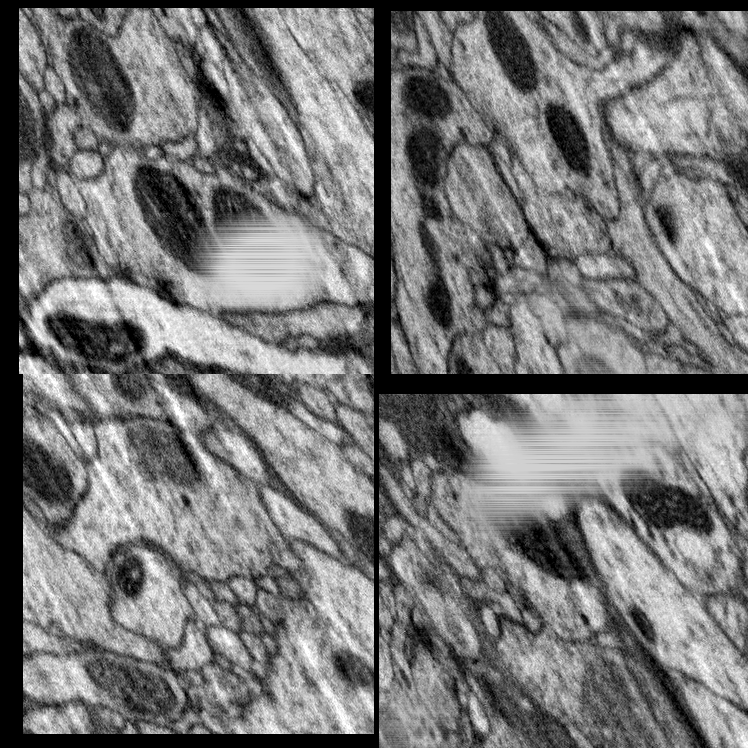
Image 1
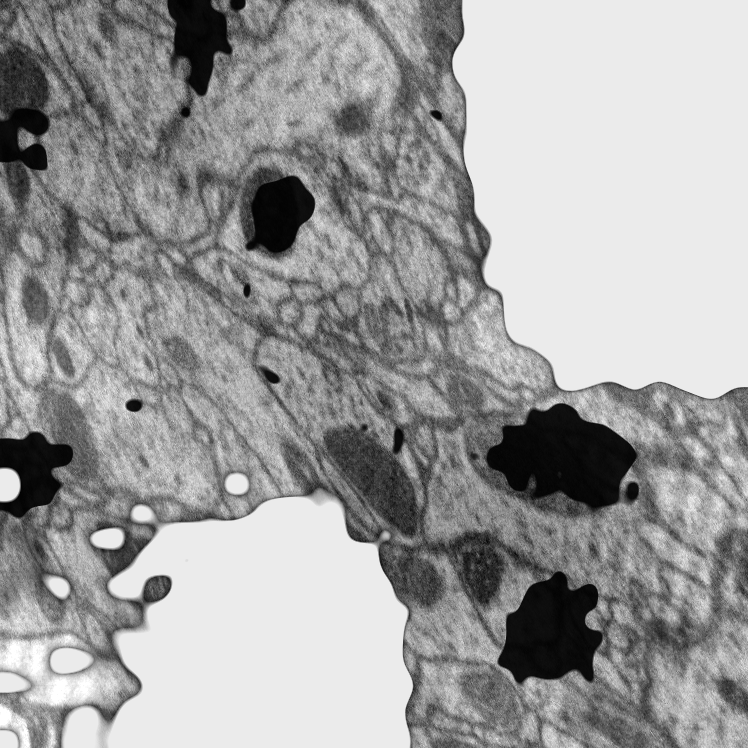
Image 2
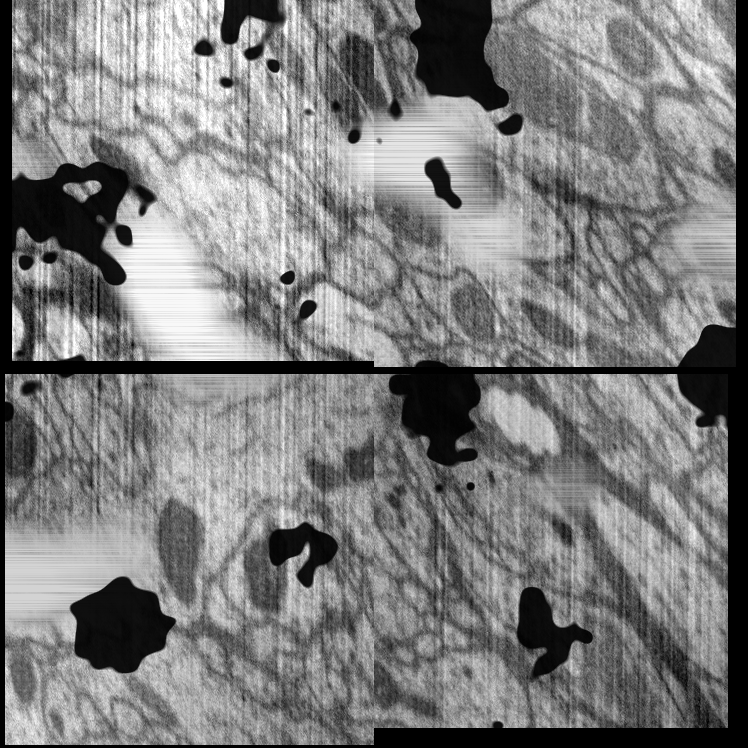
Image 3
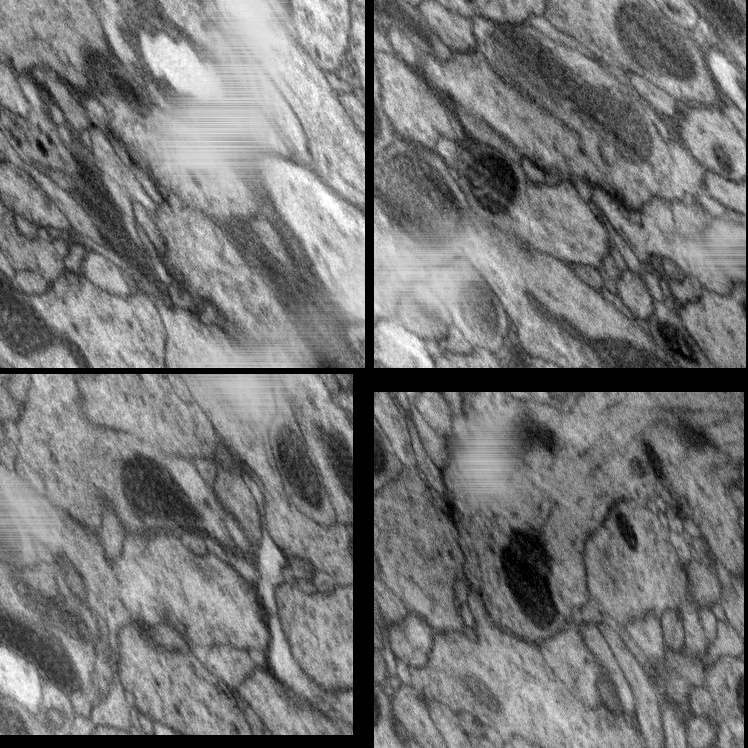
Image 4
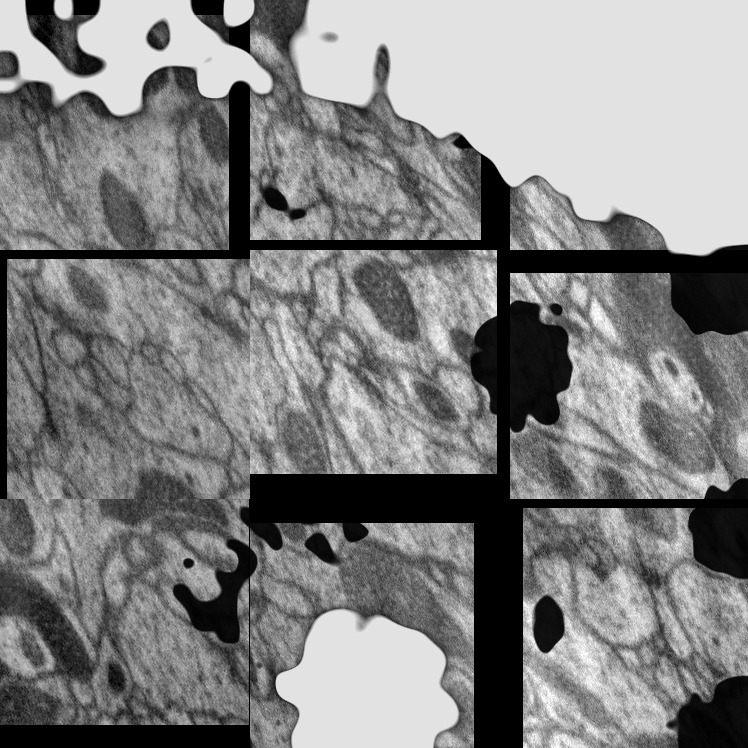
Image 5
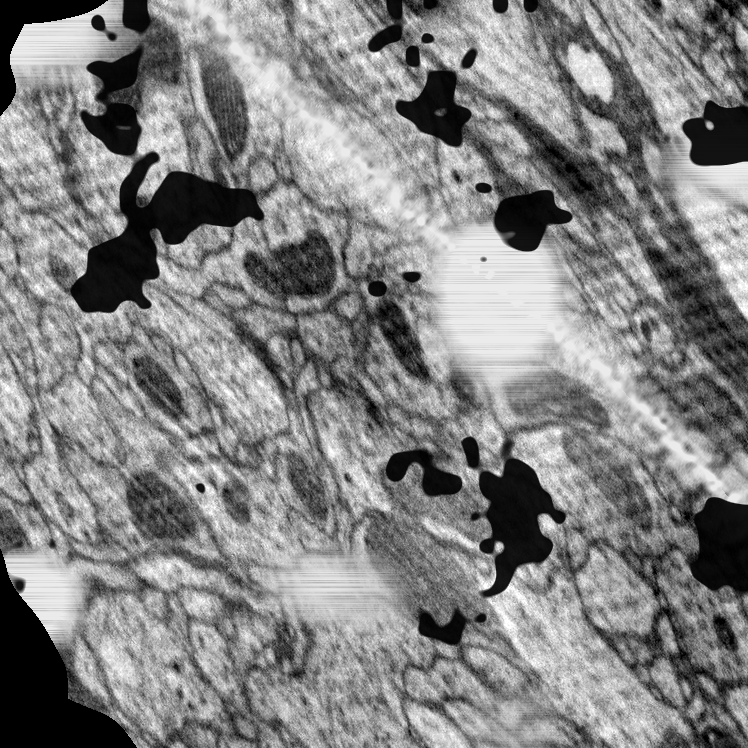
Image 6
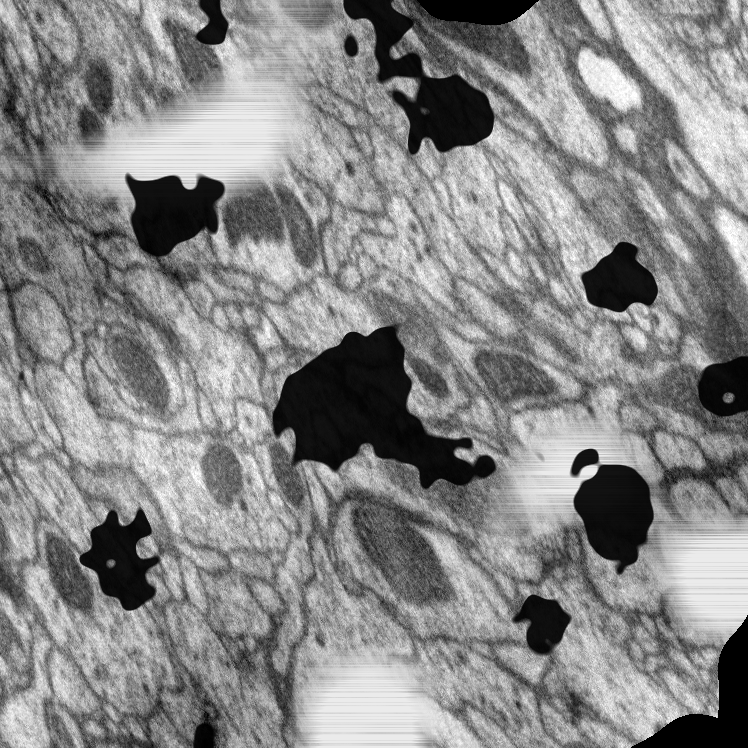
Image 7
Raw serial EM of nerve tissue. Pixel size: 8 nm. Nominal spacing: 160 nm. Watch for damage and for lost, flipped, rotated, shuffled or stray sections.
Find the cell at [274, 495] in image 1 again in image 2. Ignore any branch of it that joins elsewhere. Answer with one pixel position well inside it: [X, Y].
[670, 551]

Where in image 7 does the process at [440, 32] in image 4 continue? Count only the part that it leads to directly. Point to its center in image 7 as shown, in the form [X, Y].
[479, 415]

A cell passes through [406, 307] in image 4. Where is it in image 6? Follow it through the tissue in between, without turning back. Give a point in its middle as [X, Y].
[469, 719]

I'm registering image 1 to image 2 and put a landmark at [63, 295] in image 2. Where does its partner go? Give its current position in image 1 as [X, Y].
[454, 306]

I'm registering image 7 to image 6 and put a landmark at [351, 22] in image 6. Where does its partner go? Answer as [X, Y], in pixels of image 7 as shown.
[360, 31]

